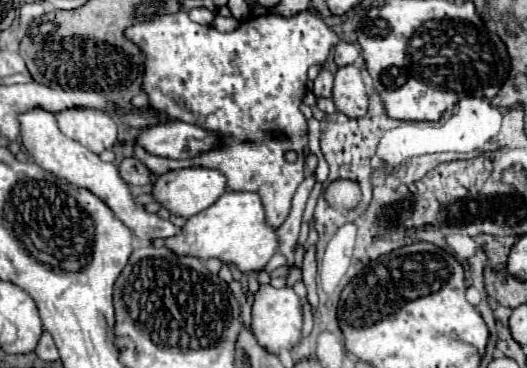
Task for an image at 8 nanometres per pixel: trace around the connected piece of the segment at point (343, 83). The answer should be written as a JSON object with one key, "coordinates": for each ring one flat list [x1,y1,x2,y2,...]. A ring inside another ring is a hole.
{"coordinates":[[356,64,338,68,334,76,332,100,350,118,360,118,368,110,368,94,362,78,362,70]]}

